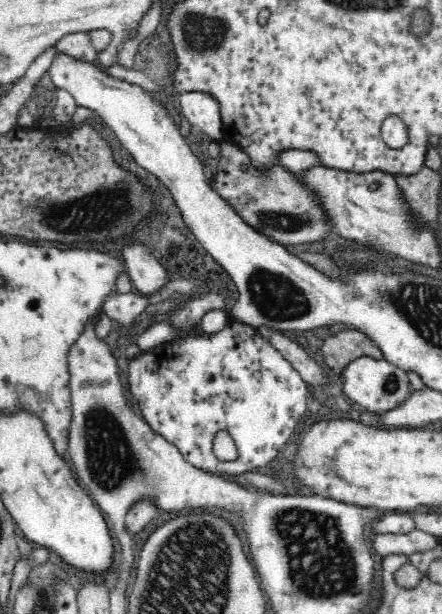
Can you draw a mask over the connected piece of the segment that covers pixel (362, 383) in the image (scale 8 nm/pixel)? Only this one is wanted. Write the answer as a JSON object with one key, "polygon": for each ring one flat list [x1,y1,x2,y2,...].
{"polygon":[[369,355,354,359,342,375,344,393,356,403,356,407,368,411,387,411,398,407,407,399,412,388,405,369,383,357,375,359]]}

